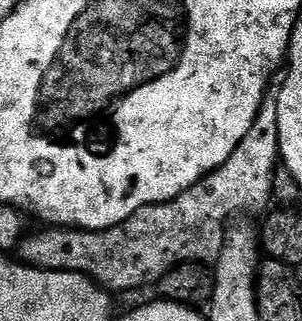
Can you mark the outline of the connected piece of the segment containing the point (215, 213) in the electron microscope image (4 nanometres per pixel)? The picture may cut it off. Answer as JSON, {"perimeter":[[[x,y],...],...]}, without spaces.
{"perimeter":[[[268,96],[260,106],[254,124],[250,124],[250,132],[246,132],[242,144],[234,148],[234,156],[230,156],[226,164],[207,174],[201,182],[194,184],[174,200],[142,208],[134,212],[134,216],[130,216],[120,226],[109,230],[44,228],[41,229],[44,230],[41,234],[29,233],[20,240],[19,261],[26,266],[37,266],[39,270],[73,270],[76,274],[87,274],[93,282],[109,292],[136,290],[147,282],[155,283],[181,263],[215,263],[216,257],[224,247],[226,227],[235,219],[232,217],[242,213],[243,210],[248,214],[256,214],[259,210],[269,209],[267,206],[272,198],[272,173],[275,172],[276,166],[278,170],[279,157],[278,104],[275,97]]]}

